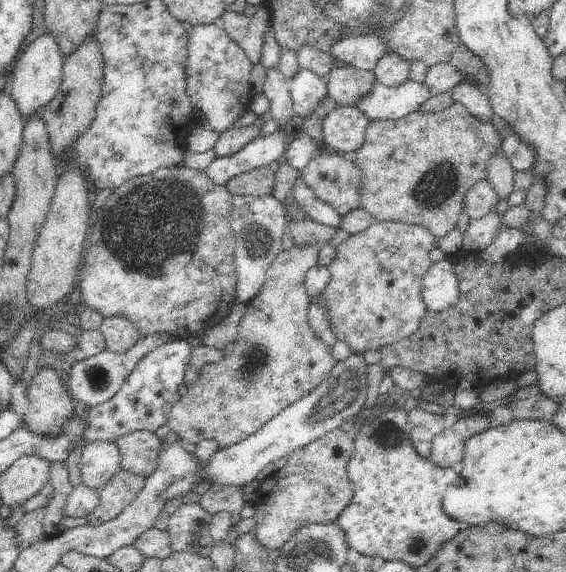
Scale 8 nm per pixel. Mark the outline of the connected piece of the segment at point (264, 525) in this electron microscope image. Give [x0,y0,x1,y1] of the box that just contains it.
[254,428,354,550]

